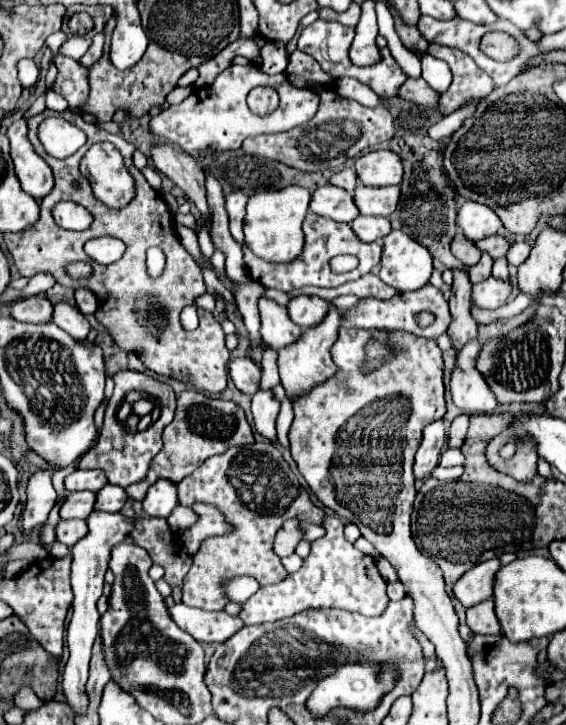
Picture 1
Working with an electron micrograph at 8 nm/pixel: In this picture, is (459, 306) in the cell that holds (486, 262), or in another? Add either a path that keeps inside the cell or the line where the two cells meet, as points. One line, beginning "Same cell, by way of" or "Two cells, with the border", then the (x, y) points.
Two cells, with the border (467, 268), (470, 281), (473, 284)

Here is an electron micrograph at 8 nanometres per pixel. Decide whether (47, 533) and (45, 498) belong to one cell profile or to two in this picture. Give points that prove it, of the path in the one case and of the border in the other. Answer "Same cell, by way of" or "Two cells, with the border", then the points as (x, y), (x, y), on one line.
Two cells, with the border (42, 526), (43, 524), (46, 524), (49, 514), (52, 512), (52, 509), (57, 504)

